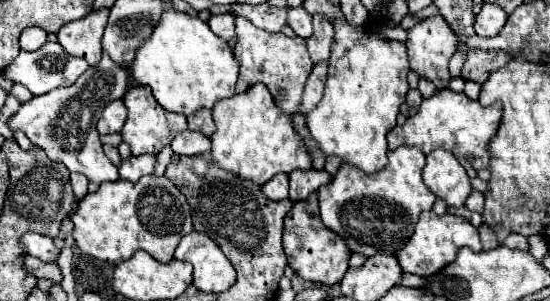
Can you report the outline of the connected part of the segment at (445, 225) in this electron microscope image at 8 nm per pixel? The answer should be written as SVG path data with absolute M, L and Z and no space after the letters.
M424 211L416 223L414 235L404 245L404 249L398 253L398 261L406 273L426 277L426 275L438 273L442 267L450 265L456 259L458 249L462 249L462 247L470 247L472 251L482 251L480 235L474 225L470 225L468 221L462 221L454 215L448 215L448 213L440 217L434 211Z

